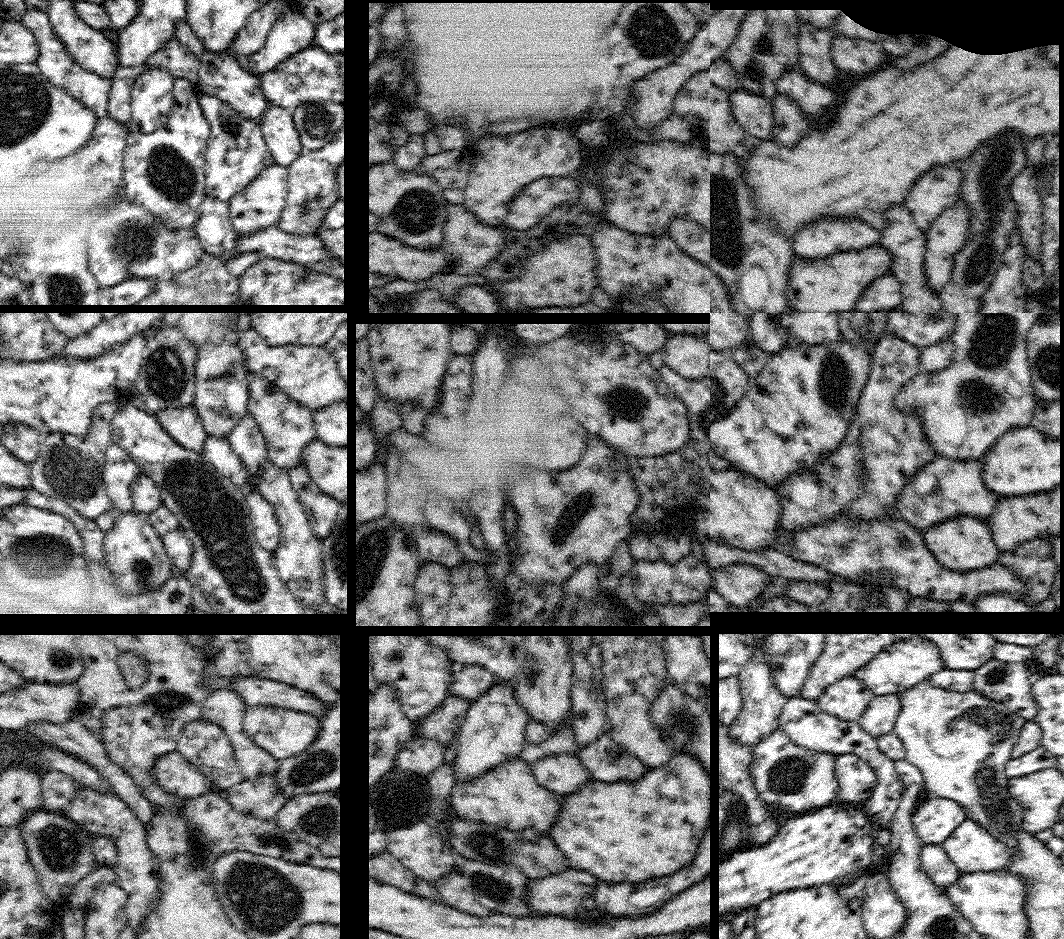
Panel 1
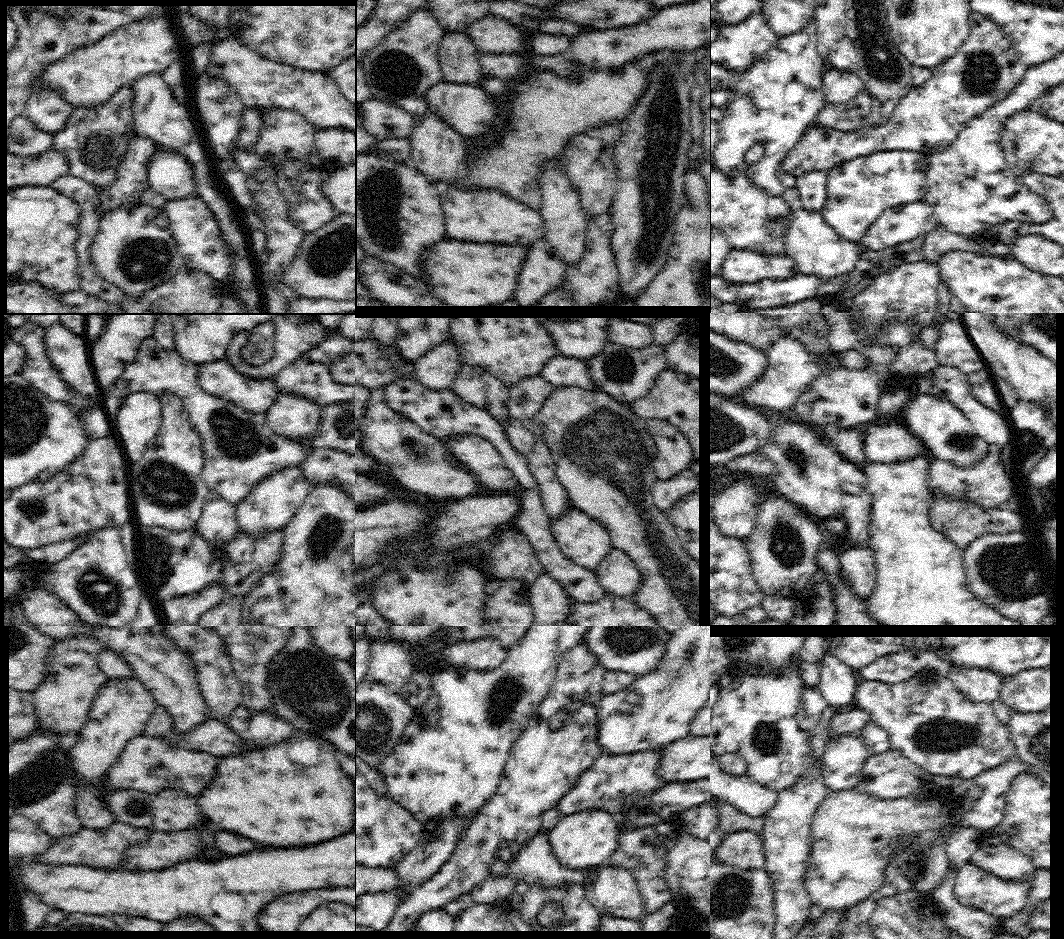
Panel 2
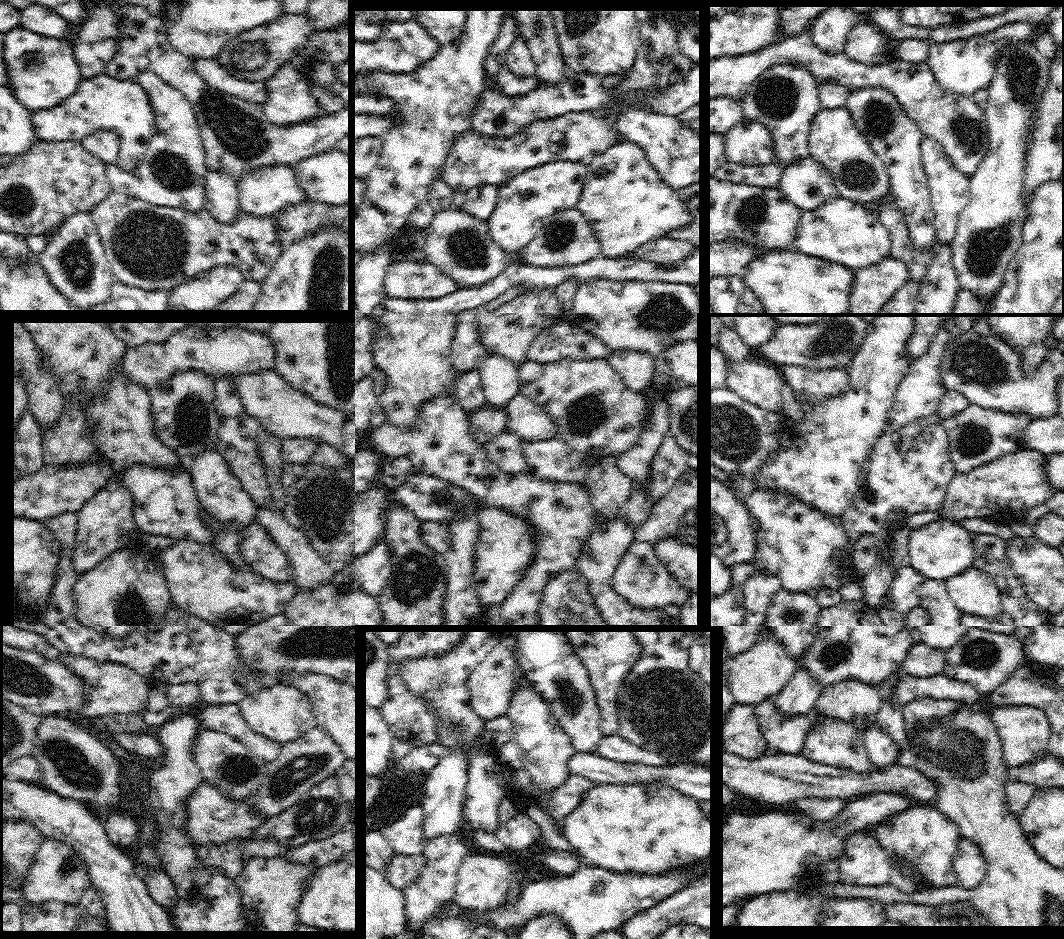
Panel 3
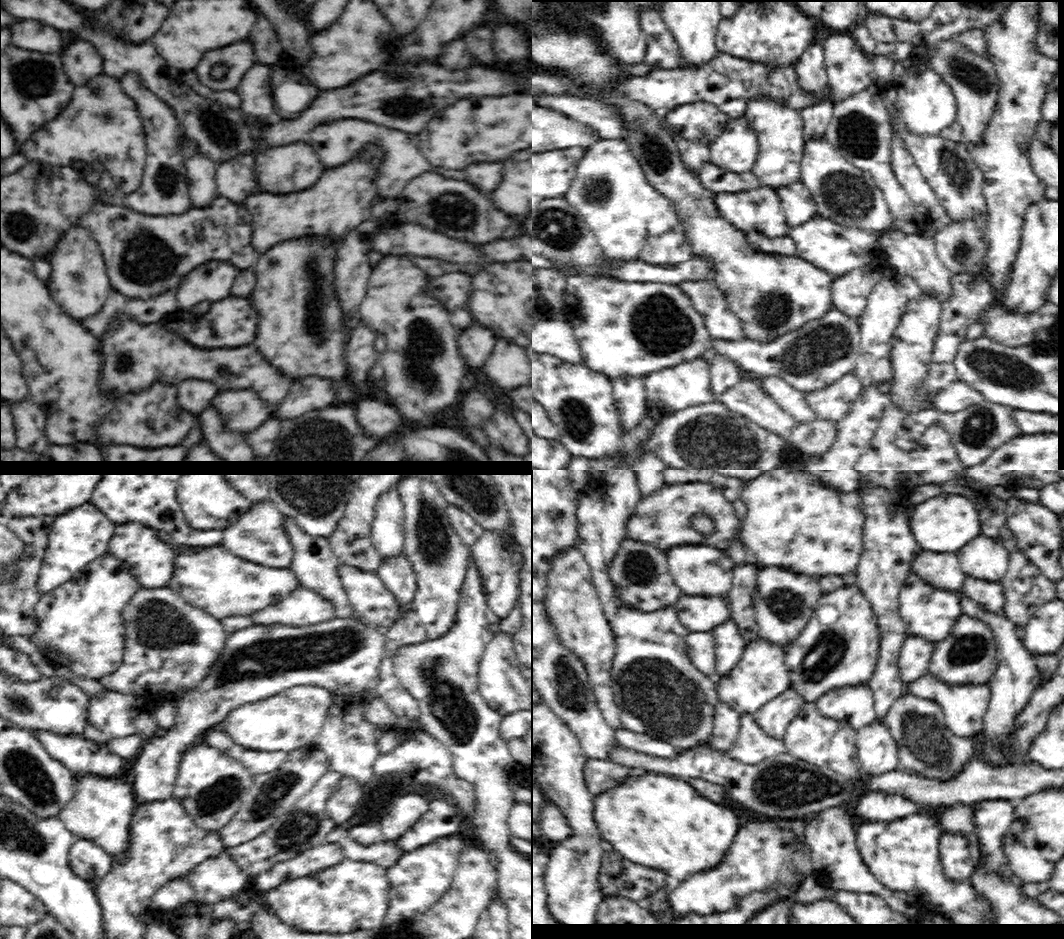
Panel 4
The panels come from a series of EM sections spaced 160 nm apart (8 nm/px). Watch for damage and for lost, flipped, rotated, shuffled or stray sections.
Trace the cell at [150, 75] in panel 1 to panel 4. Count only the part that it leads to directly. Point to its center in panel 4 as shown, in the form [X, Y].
[102, 125]

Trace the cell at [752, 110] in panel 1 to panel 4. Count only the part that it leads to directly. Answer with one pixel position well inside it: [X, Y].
[736, 149]

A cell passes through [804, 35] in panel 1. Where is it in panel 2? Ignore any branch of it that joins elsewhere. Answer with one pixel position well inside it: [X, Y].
[460, 61]

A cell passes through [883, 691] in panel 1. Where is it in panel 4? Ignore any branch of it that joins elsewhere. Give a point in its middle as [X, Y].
[847, 651]

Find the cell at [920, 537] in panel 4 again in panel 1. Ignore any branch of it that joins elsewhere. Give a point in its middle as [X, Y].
[967, 543]

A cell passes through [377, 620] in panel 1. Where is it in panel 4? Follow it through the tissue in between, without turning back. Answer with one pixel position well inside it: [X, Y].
[302, 608]

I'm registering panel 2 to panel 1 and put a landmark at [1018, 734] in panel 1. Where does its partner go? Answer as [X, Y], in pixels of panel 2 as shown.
[659, 442]

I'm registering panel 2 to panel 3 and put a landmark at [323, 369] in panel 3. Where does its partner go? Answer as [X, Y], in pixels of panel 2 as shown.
[283, 39]

